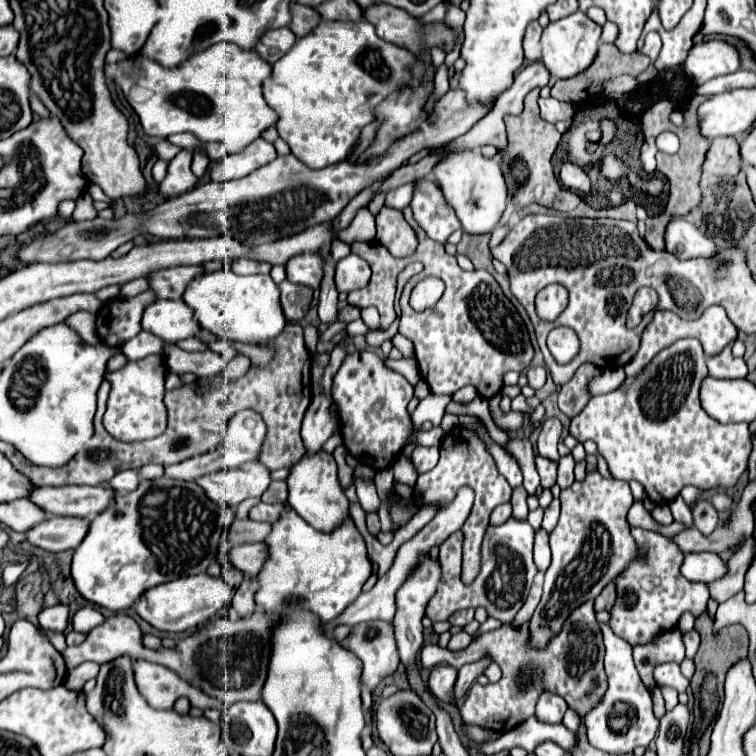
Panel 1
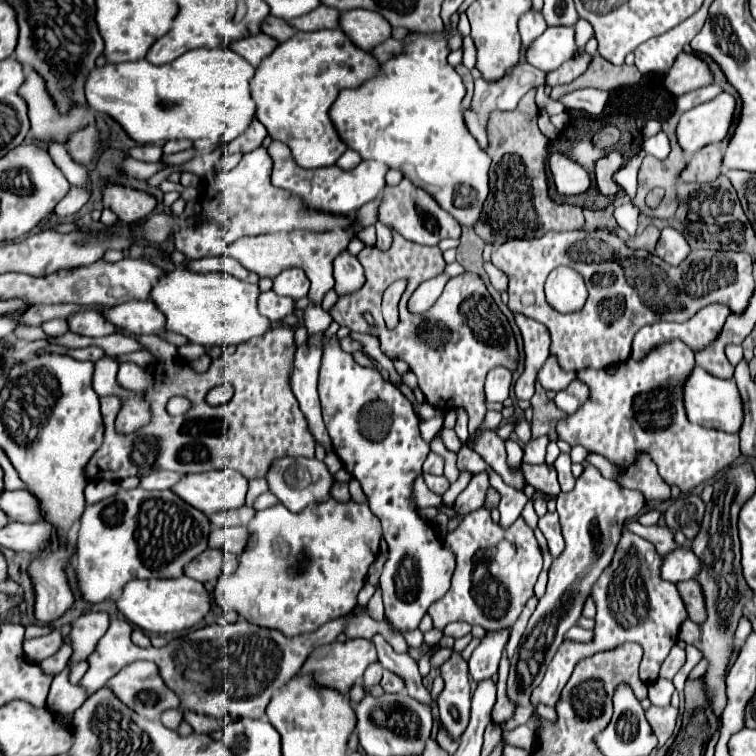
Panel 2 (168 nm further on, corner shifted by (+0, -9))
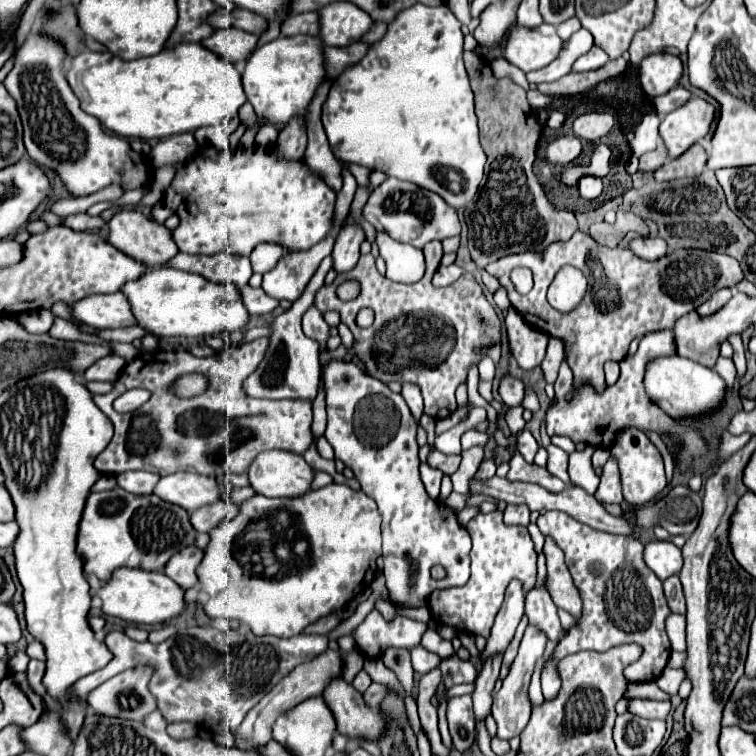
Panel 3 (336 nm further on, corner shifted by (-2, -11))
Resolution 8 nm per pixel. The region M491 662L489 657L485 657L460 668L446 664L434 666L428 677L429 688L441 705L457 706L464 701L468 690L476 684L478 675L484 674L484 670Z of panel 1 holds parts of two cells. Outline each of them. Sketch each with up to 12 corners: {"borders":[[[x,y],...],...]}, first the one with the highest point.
{"borders":[[[489,657],[458,668],[453,688],[456,702],[464,701],[478,675],[491,662]],[[440,664],[428,685],[437,700],[457,706],[453,688],[458,668]]]}

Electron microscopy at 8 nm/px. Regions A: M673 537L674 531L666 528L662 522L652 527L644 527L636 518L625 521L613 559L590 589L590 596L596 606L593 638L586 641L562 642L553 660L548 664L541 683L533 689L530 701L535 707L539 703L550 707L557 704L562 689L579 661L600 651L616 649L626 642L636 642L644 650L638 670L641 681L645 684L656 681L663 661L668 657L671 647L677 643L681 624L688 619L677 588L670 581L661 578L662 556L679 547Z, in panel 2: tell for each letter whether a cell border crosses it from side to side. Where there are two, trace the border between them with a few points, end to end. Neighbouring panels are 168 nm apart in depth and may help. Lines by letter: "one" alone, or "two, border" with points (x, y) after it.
A: two, border (622, 530), (629, 530), (641, 536), (661, 556)

